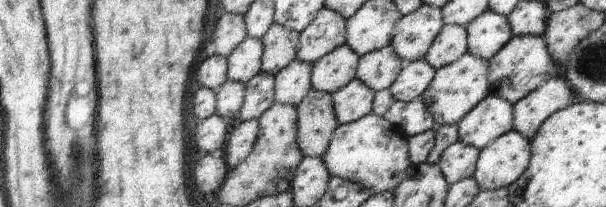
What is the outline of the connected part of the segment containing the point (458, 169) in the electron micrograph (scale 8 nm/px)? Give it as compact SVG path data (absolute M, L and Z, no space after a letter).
M460 140L444 149L437 165L449 185L474 176L480 151Z

